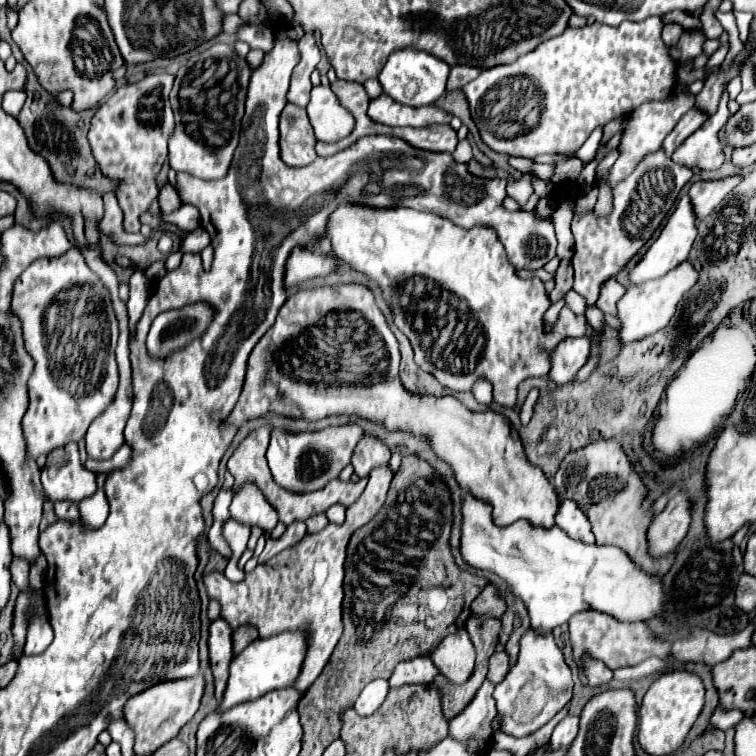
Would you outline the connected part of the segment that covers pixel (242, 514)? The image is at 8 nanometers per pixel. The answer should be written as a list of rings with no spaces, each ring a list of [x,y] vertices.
[[[246,484],[236,492],[230,504],[230,516],[240,524],[260,526],[264,532],[270,532],[278,524],[276,510],[266,502],[254,484]]]

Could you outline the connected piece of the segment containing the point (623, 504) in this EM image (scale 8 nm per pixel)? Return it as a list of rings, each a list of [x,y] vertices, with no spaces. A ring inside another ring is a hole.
[[[600,440],[570,452],[554,476],[554,488],[584,510],[592,524],[596,544],[612,544],[622,548],[644,572],[650,572],[652,576],[662,576],[670,570],[674,554],[668,554],[660,560],[648,556],[646,528],[650,526],[652,512],[648,512],[644,506],[646,486],[632,470],[616,440]]]

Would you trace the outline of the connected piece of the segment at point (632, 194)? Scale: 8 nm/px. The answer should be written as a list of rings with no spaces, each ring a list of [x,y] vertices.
[[[662,150],[648,154],[636,170],[624,178],[614,192],[614,212],[608,218],[596,218],[594,214],[586,214],[572,220],[572,234],[576,238],[574,244],[574,290],[582,294],[588,304],[594,304],[600,292],[600,284],[618,274],[618,270],[646,244],[646,240],[654,234],[666,214],[672,210],[678,192],[692,178],[692,170],[672,162]]]

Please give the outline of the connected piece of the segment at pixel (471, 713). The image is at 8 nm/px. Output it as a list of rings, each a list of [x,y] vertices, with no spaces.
[[[486,680],[474,700],[466,706],[466,710],[462,710],[456,718],[450,720],[448,736],[462,744],[470,744],[474,752],[478,752],[478,748],[486,744],[486,736],[490,736],[490,724],[496,716],[492,690],[494,684]]]

